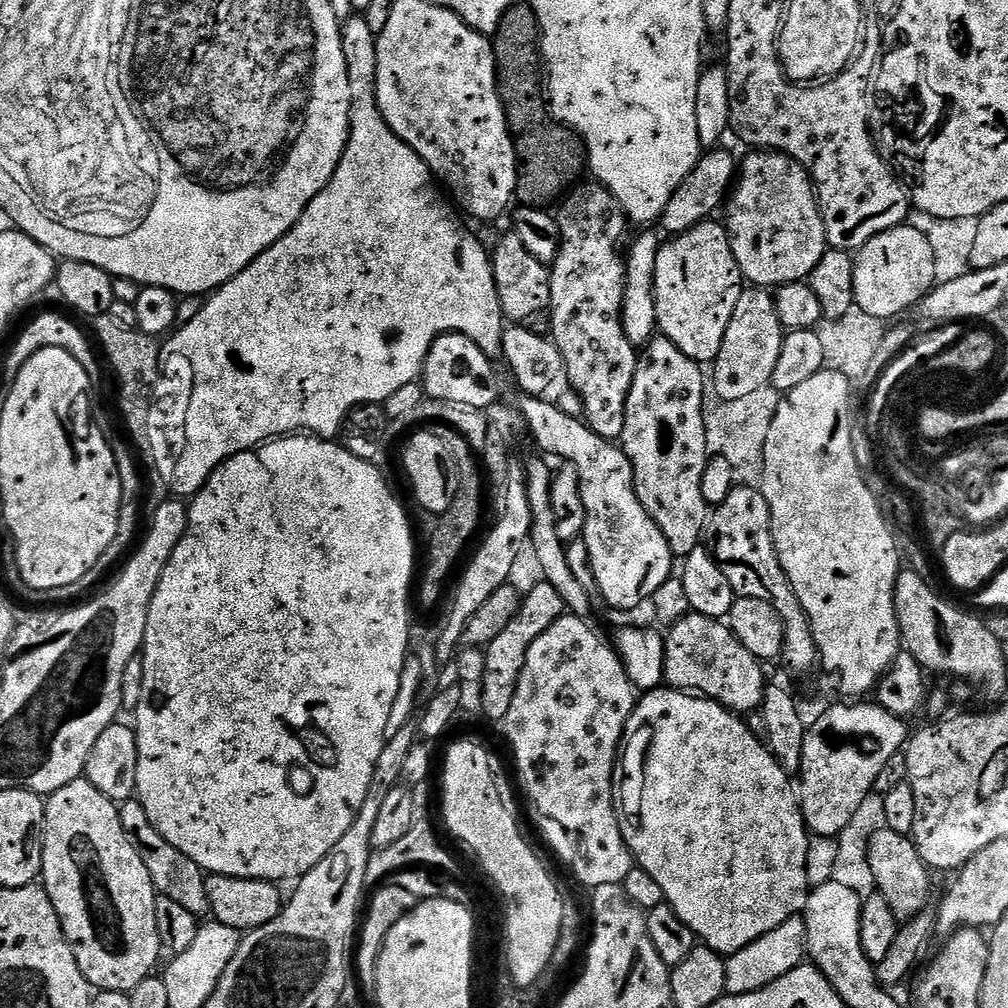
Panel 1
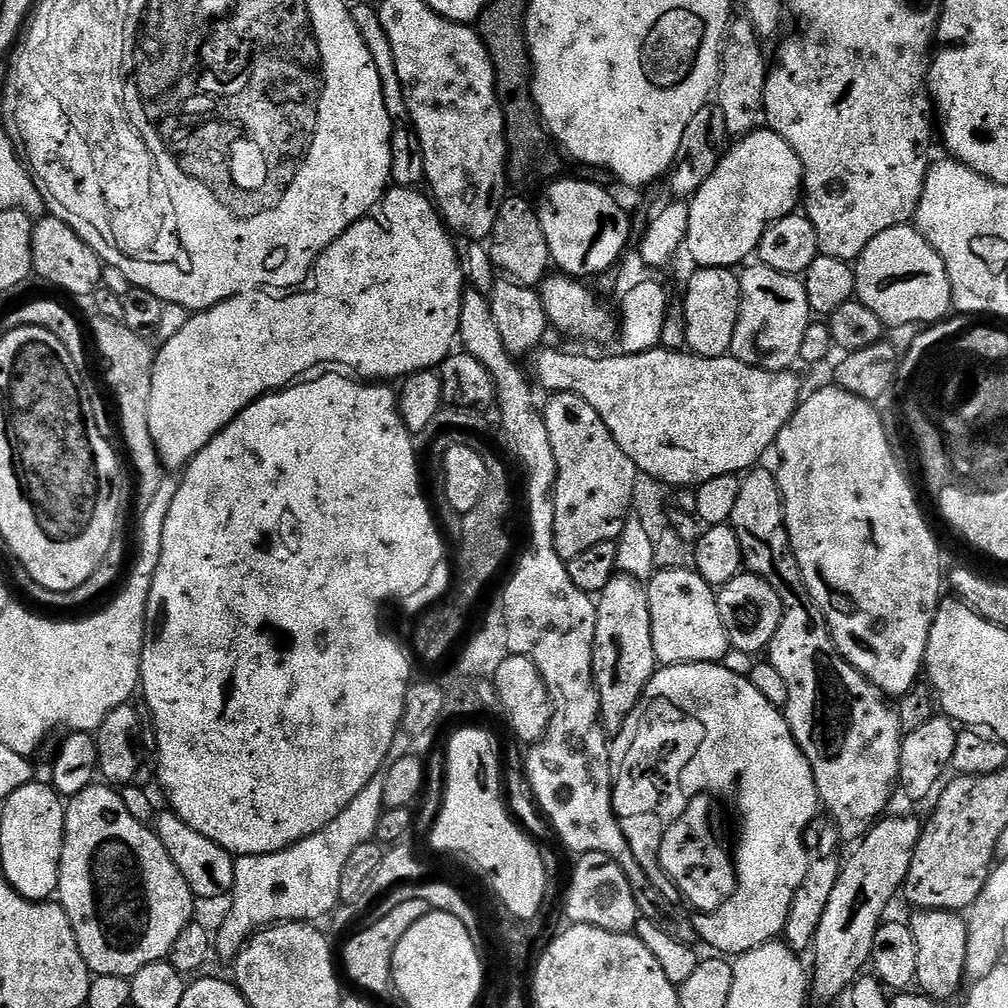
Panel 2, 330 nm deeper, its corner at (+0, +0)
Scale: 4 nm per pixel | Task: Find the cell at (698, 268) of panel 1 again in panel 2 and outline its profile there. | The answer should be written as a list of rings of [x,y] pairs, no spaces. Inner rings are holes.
[[[701,268],[688,280],[682,303],[686,314],[688,348],[697,356],[718,358],[732,351],[734,326],[740,313],[740,277],[732,268]]]

